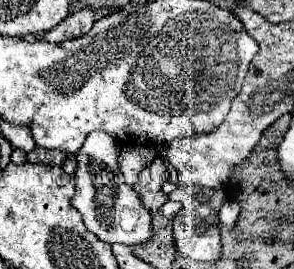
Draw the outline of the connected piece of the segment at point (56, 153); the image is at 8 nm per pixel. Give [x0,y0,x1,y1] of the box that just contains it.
[28,146,66,166]

